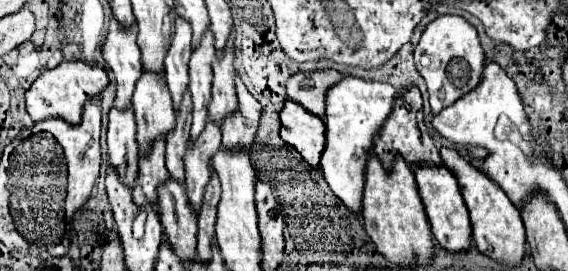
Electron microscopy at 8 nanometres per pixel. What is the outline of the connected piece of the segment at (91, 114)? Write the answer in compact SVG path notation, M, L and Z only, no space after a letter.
M90 99L90 103L86 103L82 109L82 123L78 123L78 127L70 127L70 123L62 123L62 119L50 119L50 135L58 135L58 143L62 143L62 147L70 147L70 163L66 163L66 175L70 175L70 179L66 179L66 207L70 207L72 219L90 197L100 171L100 109L96 101Z

